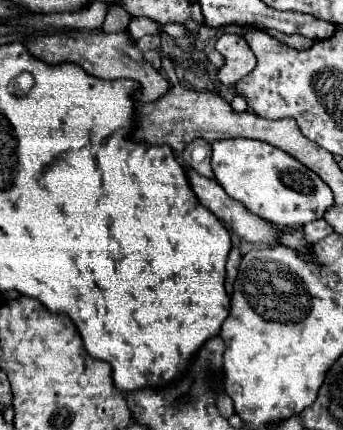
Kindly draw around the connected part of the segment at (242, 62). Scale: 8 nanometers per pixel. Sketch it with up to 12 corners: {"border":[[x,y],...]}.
{"border":[[225,33],[216,49],[226,59],[218,79],[240,81],[256,66],[241,35]]}

